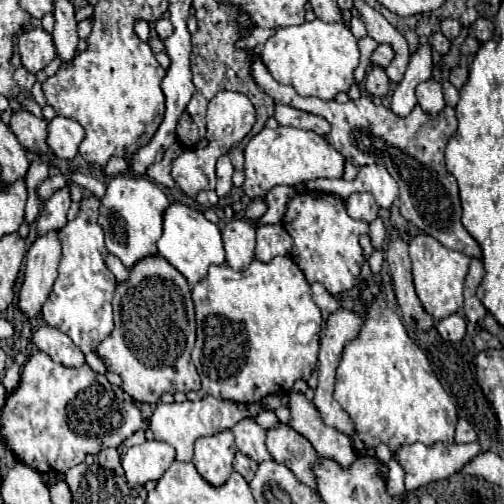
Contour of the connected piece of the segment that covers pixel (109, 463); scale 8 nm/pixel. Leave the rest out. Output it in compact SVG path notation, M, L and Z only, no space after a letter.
M104 447L104 449L98 453L98 461L100 461L100 465L106 467L106 469L116 469L116 467L120 465L120 453L118 453L118 449L108 449L108 447Z

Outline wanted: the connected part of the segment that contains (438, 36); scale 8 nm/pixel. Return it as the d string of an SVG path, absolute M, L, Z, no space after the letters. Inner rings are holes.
M434 33L432 35L432 47L440 53L440 55L448 55L450 47L452 47L452 41L446 39L442 33Z

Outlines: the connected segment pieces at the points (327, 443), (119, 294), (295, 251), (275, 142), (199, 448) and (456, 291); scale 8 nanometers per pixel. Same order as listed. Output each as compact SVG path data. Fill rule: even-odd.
M290 391L288 397L290 397L288 407L292 413L288 425L312 443L318 457L330 457L342 467L348 467L356 459L356 451L352 449L350 439L344 433L336 431L334 427L328 427L322 421L316 405L308 401L304 393Z
M150 255L130 267L130 277L116 285L114 331L96 349L108 371L122 377L122 389L142 403L158 403L162 393L200 389L200 377L190 359L196 323L194 303L186 277L164 257Z
M302 191L290 199L282 225L294 241L290 257L302 269L308 283L318 281L332 295L350 291L354 287L364 263L360 235L368 235L370 225L362 219L352 219L344 207L342 197L322 191Z
M264 127L244 147L244 193L248 197L264 197L276 185L296 185L310 179L340 179L344 173L344 157L314 131L296 127Z
M222 431L196 441L192 463L208 483L222 485L232 473L234 453L236 445L232 431Z
M420 233L410 241L410 259L412 259L412 277L416 293L424 305L424 309L436 319L444 319L452 313L462 309L462 291L464 291L464 277L468 273L470 257L458 251L446 249L434 237Z

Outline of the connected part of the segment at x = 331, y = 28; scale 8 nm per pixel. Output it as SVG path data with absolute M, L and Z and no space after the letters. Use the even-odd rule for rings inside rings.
M320 19L278 29L276 35L264 43L260 53L262 63L278 83L294 87L300 95L318 97L324 101L334 99L340 91L348 91L350 83L354 81L358 57L358 45L350 29L346 29L342 23L324 23Z

